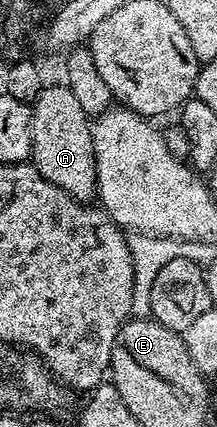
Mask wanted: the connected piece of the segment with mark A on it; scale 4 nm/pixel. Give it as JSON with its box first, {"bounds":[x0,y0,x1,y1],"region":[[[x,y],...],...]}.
{"bounds":[31,82,97,202],"region":[[[58,82],[42,87],[36,100],[32,101],[31,142],[33,154],[31,163],[59,190],[76,200],[89,202],[97,195],[97,171],[93,154],[93,129],[91,117],[75,99],[75,94],[64,83]]]}

